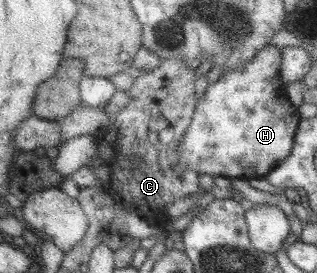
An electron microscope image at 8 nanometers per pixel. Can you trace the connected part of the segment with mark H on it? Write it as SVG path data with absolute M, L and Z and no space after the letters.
M272 44L260 49L245 65L227 69L206 87L196 101L196 106L185 133L178 143L179 157L183 167L211 177L257 179L269 174L290 153L300 117L297 107L284 95L279 70L281 48Z

